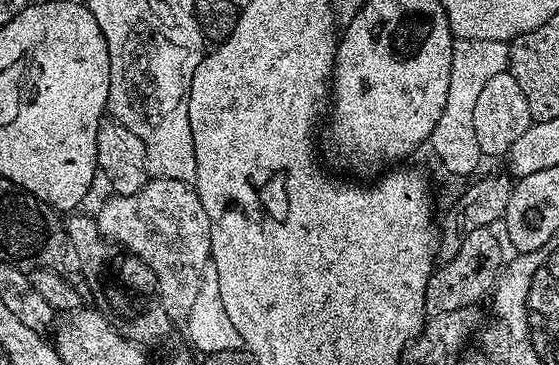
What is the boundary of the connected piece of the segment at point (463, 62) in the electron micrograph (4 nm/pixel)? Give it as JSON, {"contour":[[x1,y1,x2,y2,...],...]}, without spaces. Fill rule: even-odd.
{"contour":[[457,39,452,48,452,76,448,79,448,100,440,116,440,124,430,134,429,149,434,149,438,162,450,174,473,175,484,155,480,152,480,143,476,141,476,128,472,125,472,112,480,92,492,76,507,73,510,64,510,48,500,40]]}

